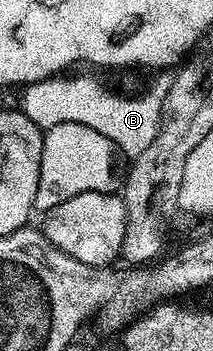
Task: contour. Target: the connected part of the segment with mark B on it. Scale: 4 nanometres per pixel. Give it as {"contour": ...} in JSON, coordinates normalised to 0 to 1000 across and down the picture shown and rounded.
{"contour":[[[268,211],[221,228],[183,228],[127,242],[108,254],[113,276],[85,296],[89,316],[108,319],[141,348],[174,353],[188,368],[221,370],[272,359],[291,348],[366,348],[385,359],[423,359],[423,370],[460,370],[502,399],[521,399],[531,413],[568,436],[582,433],[601,450],[634,450],[723,405],[723,393],[751,368],[751,328],[761,325],[761,291],[793,282],[784,214],[751,211],[732,231],[700,245],[695,262],[662,274],[577,274],[563,262],[521,262],[488,239],[465,239],[432,217],[319,217],[324,211]]]}

